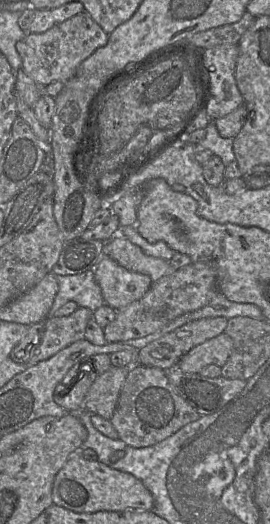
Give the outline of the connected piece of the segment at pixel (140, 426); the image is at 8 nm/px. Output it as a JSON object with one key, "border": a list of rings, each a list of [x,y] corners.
{"border":[[[134,364],[128,370],[118,404],[109,420],[121,441],[133,448],[144,448],[168,438],[199,417],[200,414],[172,389],[165,370]]]}

